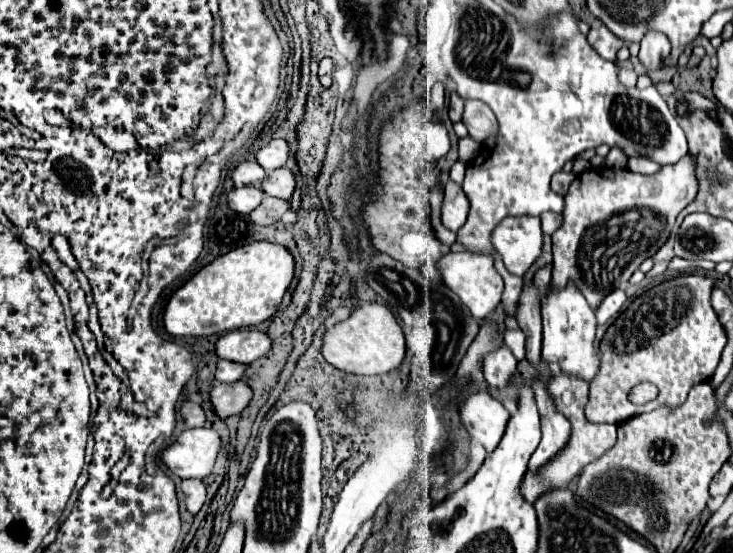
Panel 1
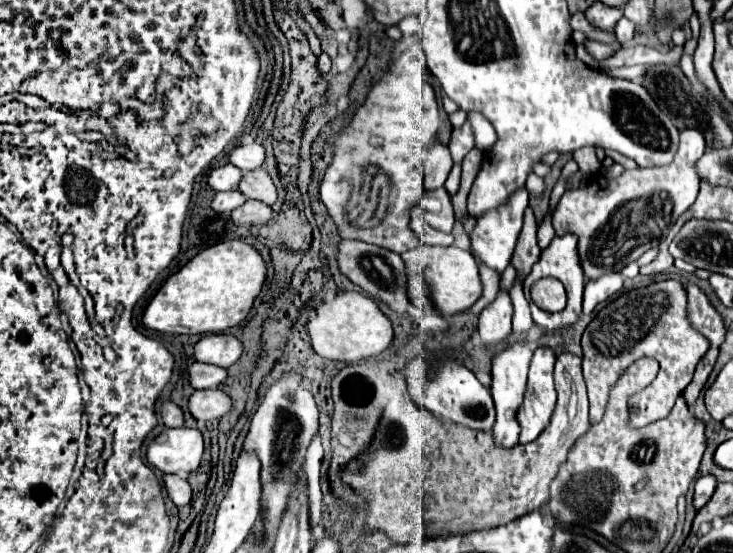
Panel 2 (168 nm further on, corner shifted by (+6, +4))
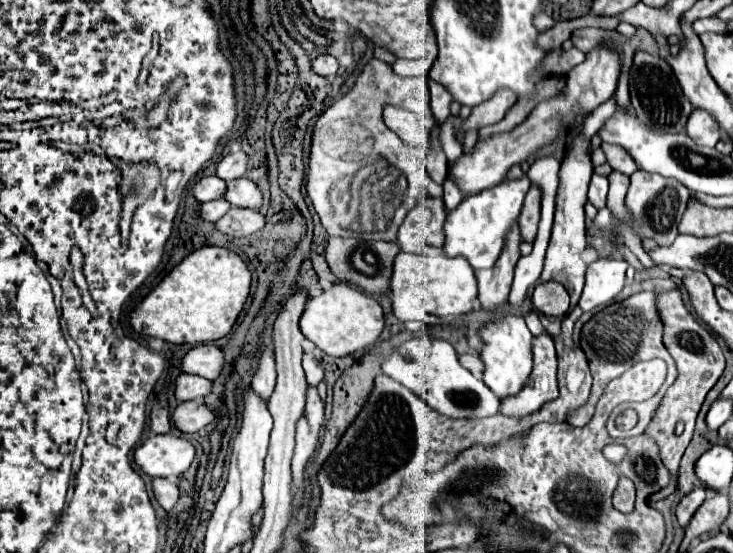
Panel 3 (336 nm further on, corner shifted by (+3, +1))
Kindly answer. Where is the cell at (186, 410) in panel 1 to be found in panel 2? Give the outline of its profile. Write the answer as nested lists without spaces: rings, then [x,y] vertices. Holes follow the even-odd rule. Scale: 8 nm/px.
[[[165,402],[161,406],[161,416],[163,416],[163,422],[165,426],[185,426],[185,414],[181,410],[181,406],[177,406],[175,402]]]

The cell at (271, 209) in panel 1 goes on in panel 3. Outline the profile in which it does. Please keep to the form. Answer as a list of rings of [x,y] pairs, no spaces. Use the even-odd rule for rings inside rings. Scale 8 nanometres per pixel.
[[[232,207],[224,217],[220,217],[220,221],[216,221],[218,231],[238,239],[260,231],[264,225],[266,225],[266,219],[262,213],[252,209],[240,209],[240,207]]]

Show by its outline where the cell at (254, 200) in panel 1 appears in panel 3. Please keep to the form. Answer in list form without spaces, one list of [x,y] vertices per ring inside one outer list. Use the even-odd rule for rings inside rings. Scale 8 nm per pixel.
[[[224,199],[208,201],[208,203],[202,203],[202,205],[200,205],[200,217],[202,217],[204,221],[216,223],[228,209],[230,209],[230,205],[228,205],[228,201],[224,201]]]

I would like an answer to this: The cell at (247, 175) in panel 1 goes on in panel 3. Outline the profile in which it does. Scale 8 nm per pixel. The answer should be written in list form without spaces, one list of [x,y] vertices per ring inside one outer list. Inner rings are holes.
[[[208,175],[208,177],[202,177],[202,179],[196,181],[192,193],[194,193],[196,201],[206,203],[206,201],[222,199],[224,197],[224,189],[226,189],[224,181],[220,181],[216,175]]]

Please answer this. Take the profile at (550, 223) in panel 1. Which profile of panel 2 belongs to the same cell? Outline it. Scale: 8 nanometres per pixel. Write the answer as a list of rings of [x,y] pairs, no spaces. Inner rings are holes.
[[[529,176],[525,186],[527,186],[529,196],[533,196],[533,198],[541,198],[541,196],[545,194],[545,190],[547,190],[545,180],[543,180],[543,178],[539,178],[539,176]]]

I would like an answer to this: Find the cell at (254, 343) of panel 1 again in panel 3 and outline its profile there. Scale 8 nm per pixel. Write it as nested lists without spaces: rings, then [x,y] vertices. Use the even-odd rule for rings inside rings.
[[[206,343],[206,345],[196,345],[186,353],[180,369],[182,373],[214,379],[222,371],[222,365],[224,365],[224,355],[220,347]]]

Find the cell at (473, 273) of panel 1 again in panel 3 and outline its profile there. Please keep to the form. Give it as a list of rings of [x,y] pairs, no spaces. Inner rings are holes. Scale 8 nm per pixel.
[[[428,249],[424,255],[398,253],[390,277],[390,301],[392,313],[400,321],[426,321],[430,315],[448,317],[472,311],[472,301],[478,295],[474,271],[464,257],[448,259],[442,249]]]

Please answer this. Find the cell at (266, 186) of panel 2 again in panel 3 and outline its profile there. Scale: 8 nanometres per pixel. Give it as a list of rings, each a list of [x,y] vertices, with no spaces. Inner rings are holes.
[[[244,177],[228,183],[224,199],[234,207],[244,207],[244,209],[260,209],[262,205],[260,189],[250,179]]]

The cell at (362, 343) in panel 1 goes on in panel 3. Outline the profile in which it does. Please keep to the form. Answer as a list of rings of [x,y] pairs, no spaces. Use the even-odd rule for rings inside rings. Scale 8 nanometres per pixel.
[[[334,283],[328,291],[310,297],[300,317],[302,335],[310,339],[318,349],[334,357],[344,357],[354,351],[372,347],[380,337],[382,329],[384,329],[384,313],[378,301],[358,289],[352,289],[352,285],[348,283]]]

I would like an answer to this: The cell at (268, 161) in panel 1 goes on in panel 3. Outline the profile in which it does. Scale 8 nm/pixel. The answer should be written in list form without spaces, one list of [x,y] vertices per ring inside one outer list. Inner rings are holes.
[[[234,151],[220,159],[220,163],[216,167],[216,177],[224,179],[224,181],[238,179],[246,173],[246,163],[248,163],[248,157],[242,151]]]

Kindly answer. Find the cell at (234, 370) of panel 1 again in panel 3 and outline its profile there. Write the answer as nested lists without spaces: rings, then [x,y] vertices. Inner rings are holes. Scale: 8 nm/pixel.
[[[178,375],[176,387],[174,387],[174,397],[178,403],[182,401],[192,401],[192,399],[202,399],[212,391],[212,381],[204,377],[192,377],[192,375]]]

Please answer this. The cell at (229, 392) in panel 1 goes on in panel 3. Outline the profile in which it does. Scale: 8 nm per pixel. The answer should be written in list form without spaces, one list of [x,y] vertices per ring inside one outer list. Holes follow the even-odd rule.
[[[202,399],[178,403],[178,407],[174,409],[174,415],[172,415],[174,427],[188,435],[200,431],[202,427],[210,425],[212,421],[214,421],[214,413],[204,405]]]

